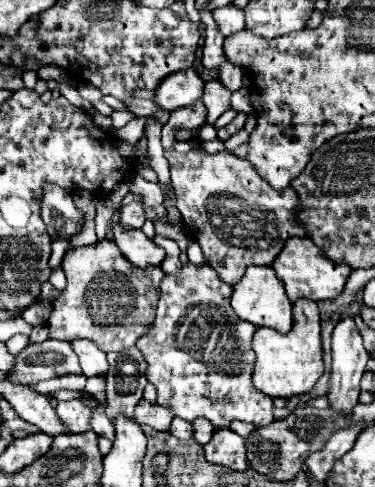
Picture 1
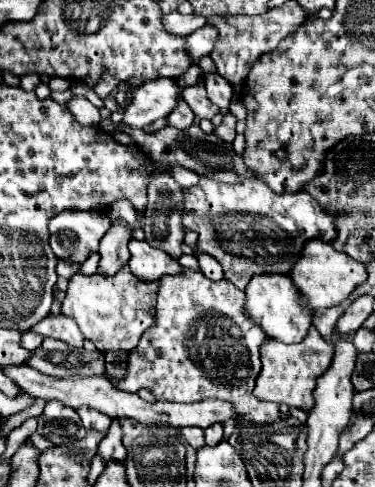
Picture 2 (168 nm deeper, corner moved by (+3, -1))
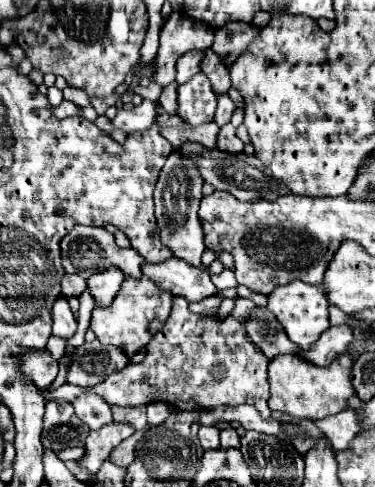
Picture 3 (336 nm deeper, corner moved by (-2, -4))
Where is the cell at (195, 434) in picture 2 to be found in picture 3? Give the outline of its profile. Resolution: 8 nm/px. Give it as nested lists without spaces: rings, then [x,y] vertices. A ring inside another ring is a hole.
[[[202,426],[200,432],[198,432],[198,440],[200,440],[200,446],[204,450],[216,450],[220,448],[220,440],[218,440],[218,428],[206,428]]]

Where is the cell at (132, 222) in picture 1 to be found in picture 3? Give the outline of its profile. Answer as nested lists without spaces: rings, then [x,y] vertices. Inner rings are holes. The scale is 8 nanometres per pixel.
[[[106,268],[104,272],[96,272],[94,276],[90,276],[88,286],[92,296],[96,298],[96,304],[108,306],[114,300],[122,280],[124,280],[124,272],[120,272],[120,268]]]

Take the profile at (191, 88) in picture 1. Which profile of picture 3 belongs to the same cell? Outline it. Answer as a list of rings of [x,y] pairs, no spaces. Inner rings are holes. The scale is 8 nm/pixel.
[[[144,100],[140,106],[122,108],[114,118],[114,126],[120,128],[124,134],[148,130],[158,118],[158,106],[160,106],[158,102]]]

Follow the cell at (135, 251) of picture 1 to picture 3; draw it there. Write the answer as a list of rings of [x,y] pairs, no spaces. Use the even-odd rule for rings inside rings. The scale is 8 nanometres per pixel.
[[[176,256],[160,264],[144,262],[144,276],[150,278],[158,288],[184,296],[190,302],[200,302],[202,298],[216,294],[216,286],[210,282],[206,270],[184,264],[184,260],[178,260]]]

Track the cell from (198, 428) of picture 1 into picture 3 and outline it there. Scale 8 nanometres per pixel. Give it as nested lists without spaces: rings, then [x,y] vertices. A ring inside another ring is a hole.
[[[234,428],[220,430],[220,446],[222,448],[238,448],[240,446],[240,438],[238,438]]]

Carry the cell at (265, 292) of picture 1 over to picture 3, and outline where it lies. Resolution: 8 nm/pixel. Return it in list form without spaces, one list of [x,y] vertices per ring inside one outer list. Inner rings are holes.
[[[294,280],[292,284],[276,288],[276,292],[268,294],[266,308],[276,316],[276,320],[282,324],[288,338],[298,344],[300,350],[308,350],[320,334],[330,326],[328,324],[328,300],[320,286],[308,286],[300,280]]]

